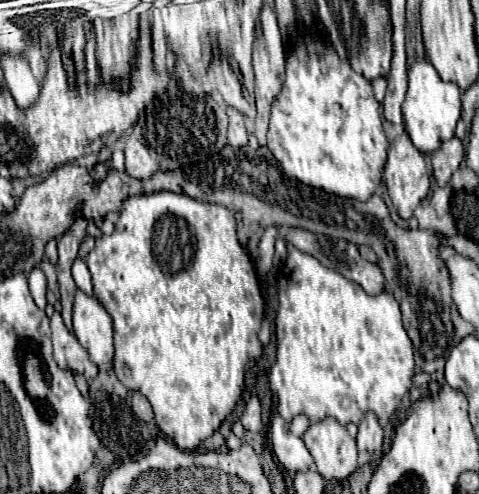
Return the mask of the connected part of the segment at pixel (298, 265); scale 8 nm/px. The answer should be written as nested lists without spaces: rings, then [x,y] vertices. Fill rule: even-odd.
[[[288,245],[288,259],[279,280],[278,315],[276,315],[276,363],[270,368],[270,388],[278,397],[277,412],[292,421],[296,415],[306,415],[310,423],[334,417],[340,425],[360,423],[364,413],[376,413],[382,427],[388,425],[392,413],[400,407],[404,395],[412,387],[412,377],[418,367],[412,357],[412,341],[408,339],[400,307],[390,291],[368,295],[360,285],[344,279],[338,271],[322,267],[312,255]]]

